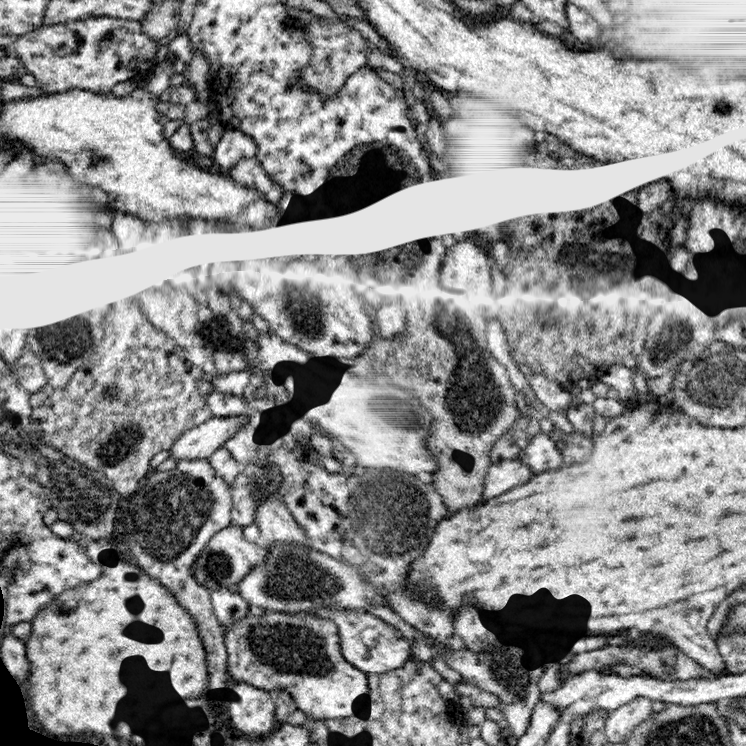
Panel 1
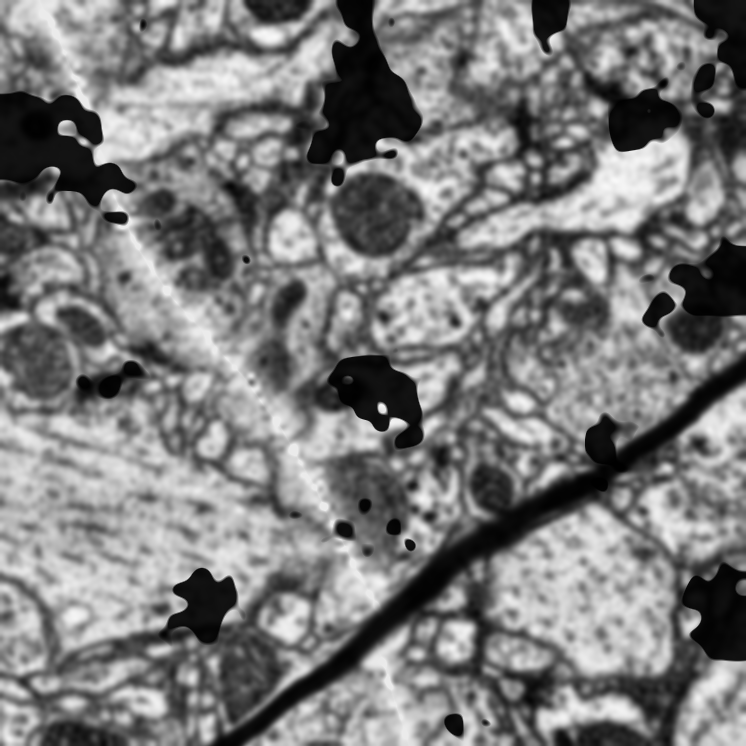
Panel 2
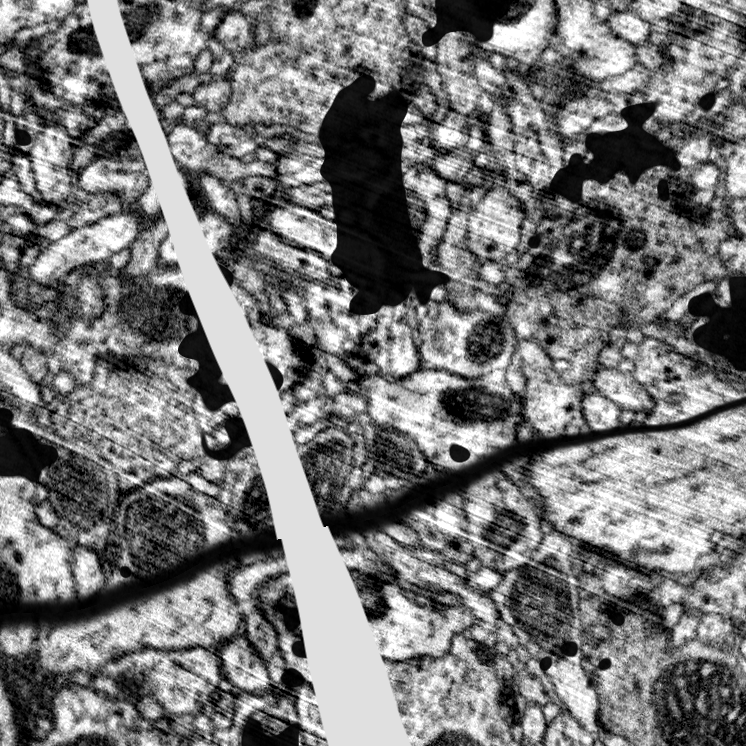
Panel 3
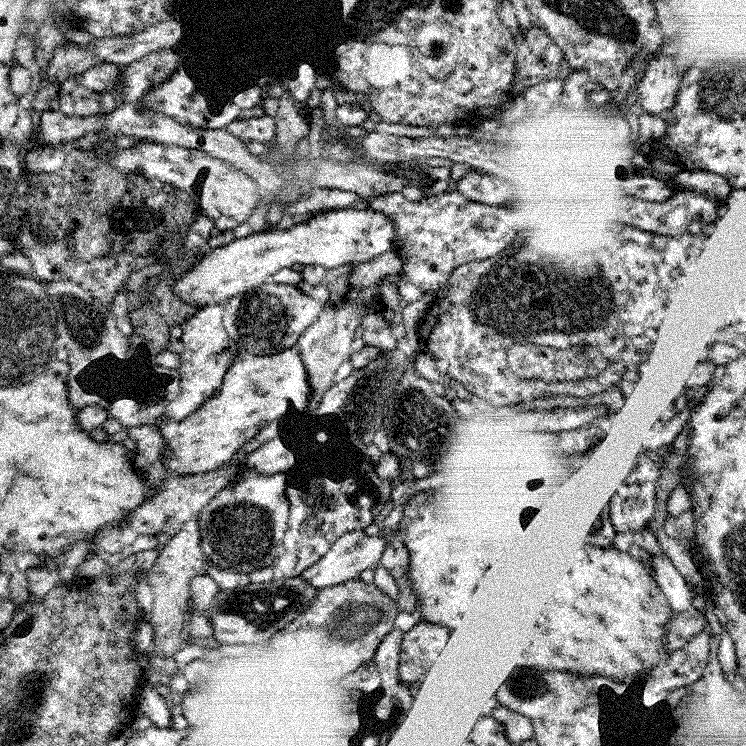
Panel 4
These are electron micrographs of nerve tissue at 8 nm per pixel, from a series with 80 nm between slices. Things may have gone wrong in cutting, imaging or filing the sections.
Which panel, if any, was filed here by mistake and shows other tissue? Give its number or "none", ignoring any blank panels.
none

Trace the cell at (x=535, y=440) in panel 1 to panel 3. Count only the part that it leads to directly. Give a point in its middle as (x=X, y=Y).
(x=603, y=417)

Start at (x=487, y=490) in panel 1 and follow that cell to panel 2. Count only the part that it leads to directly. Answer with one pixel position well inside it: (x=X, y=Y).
(x=245, y=462)

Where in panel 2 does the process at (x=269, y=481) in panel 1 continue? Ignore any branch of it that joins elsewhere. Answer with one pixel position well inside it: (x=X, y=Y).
(x=493, y=491)

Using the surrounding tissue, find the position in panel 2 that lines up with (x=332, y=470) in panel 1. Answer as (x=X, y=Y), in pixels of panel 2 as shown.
(x=422, y=469)

